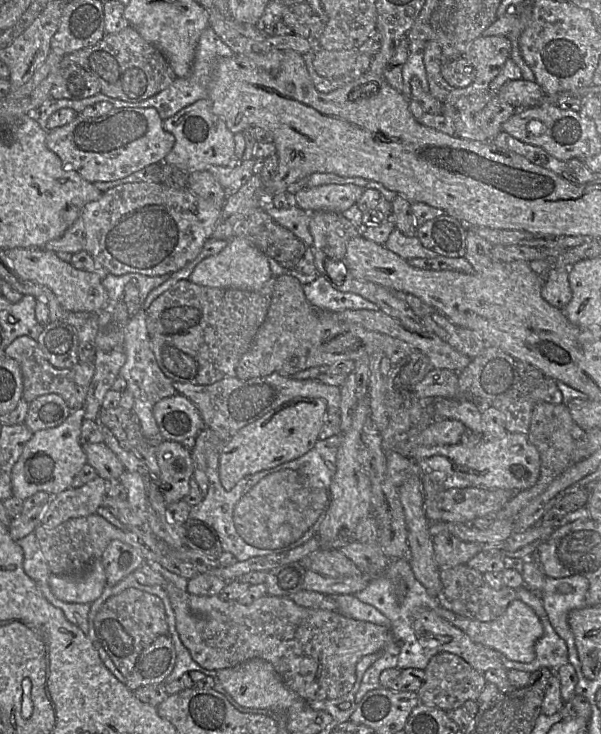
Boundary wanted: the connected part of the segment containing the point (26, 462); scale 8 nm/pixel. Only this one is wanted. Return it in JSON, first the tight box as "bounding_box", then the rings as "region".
{"bounding_box":[12,408,84,501],"region":[[[83,408],[71,411],[67,419],[59,426],[33,433],[12,468],[12,496],[23,501],[37,492],[46,492],[50,496],[55,496],[71,488],[73,477],[84,465],[83,452],[81,451],[81,445],[79,445],[83,417]]]}

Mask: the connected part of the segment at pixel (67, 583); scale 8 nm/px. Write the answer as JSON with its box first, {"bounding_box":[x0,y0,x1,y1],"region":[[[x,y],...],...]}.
{"bounding_box":[50,559,104,605],"region":[[[101,559],[91,562],[77,575],[50,575],[53,596],[67,605],[89,605],[103,591],[104,567]]]}

